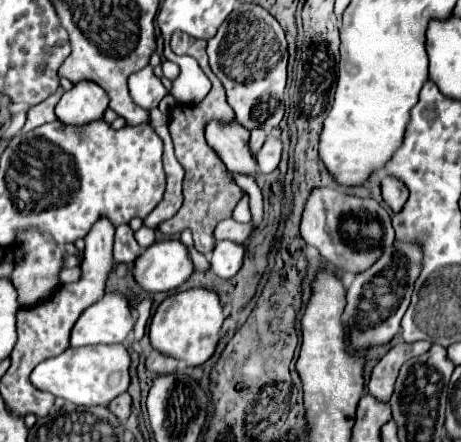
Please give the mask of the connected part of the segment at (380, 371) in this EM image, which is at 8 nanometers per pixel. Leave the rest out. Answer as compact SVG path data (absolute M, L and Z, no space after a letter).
M421 340L421 342L413 342L409 346L405 344L397 344L395 348L391 348L381 360L379 364L373 368L371 372L371 380L369 380L369 394L377 400L377 402L389 402L391 394L393 394L393 386L399 374L399 368L403 366L403 362L407 362L413 356L421 356L431 348L429 342Z

